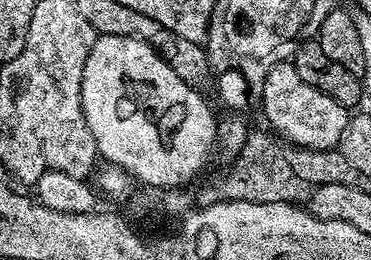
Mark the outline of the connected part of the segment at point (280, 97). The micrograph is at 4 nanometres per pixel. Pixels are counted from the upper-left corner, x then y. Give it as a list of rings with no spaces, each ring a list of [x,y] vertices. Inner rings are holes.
[[[294,62],[278,63],[263,82],[263,115],[271,122],[272,132],[284,135],[288,144],[309,149],[335,149],[341,141],[341,133],[345,133],[345,125],[349,118],[348,108],[321,89],[309,85],[309,81],[301,81],[301,73],[297,73]]]

